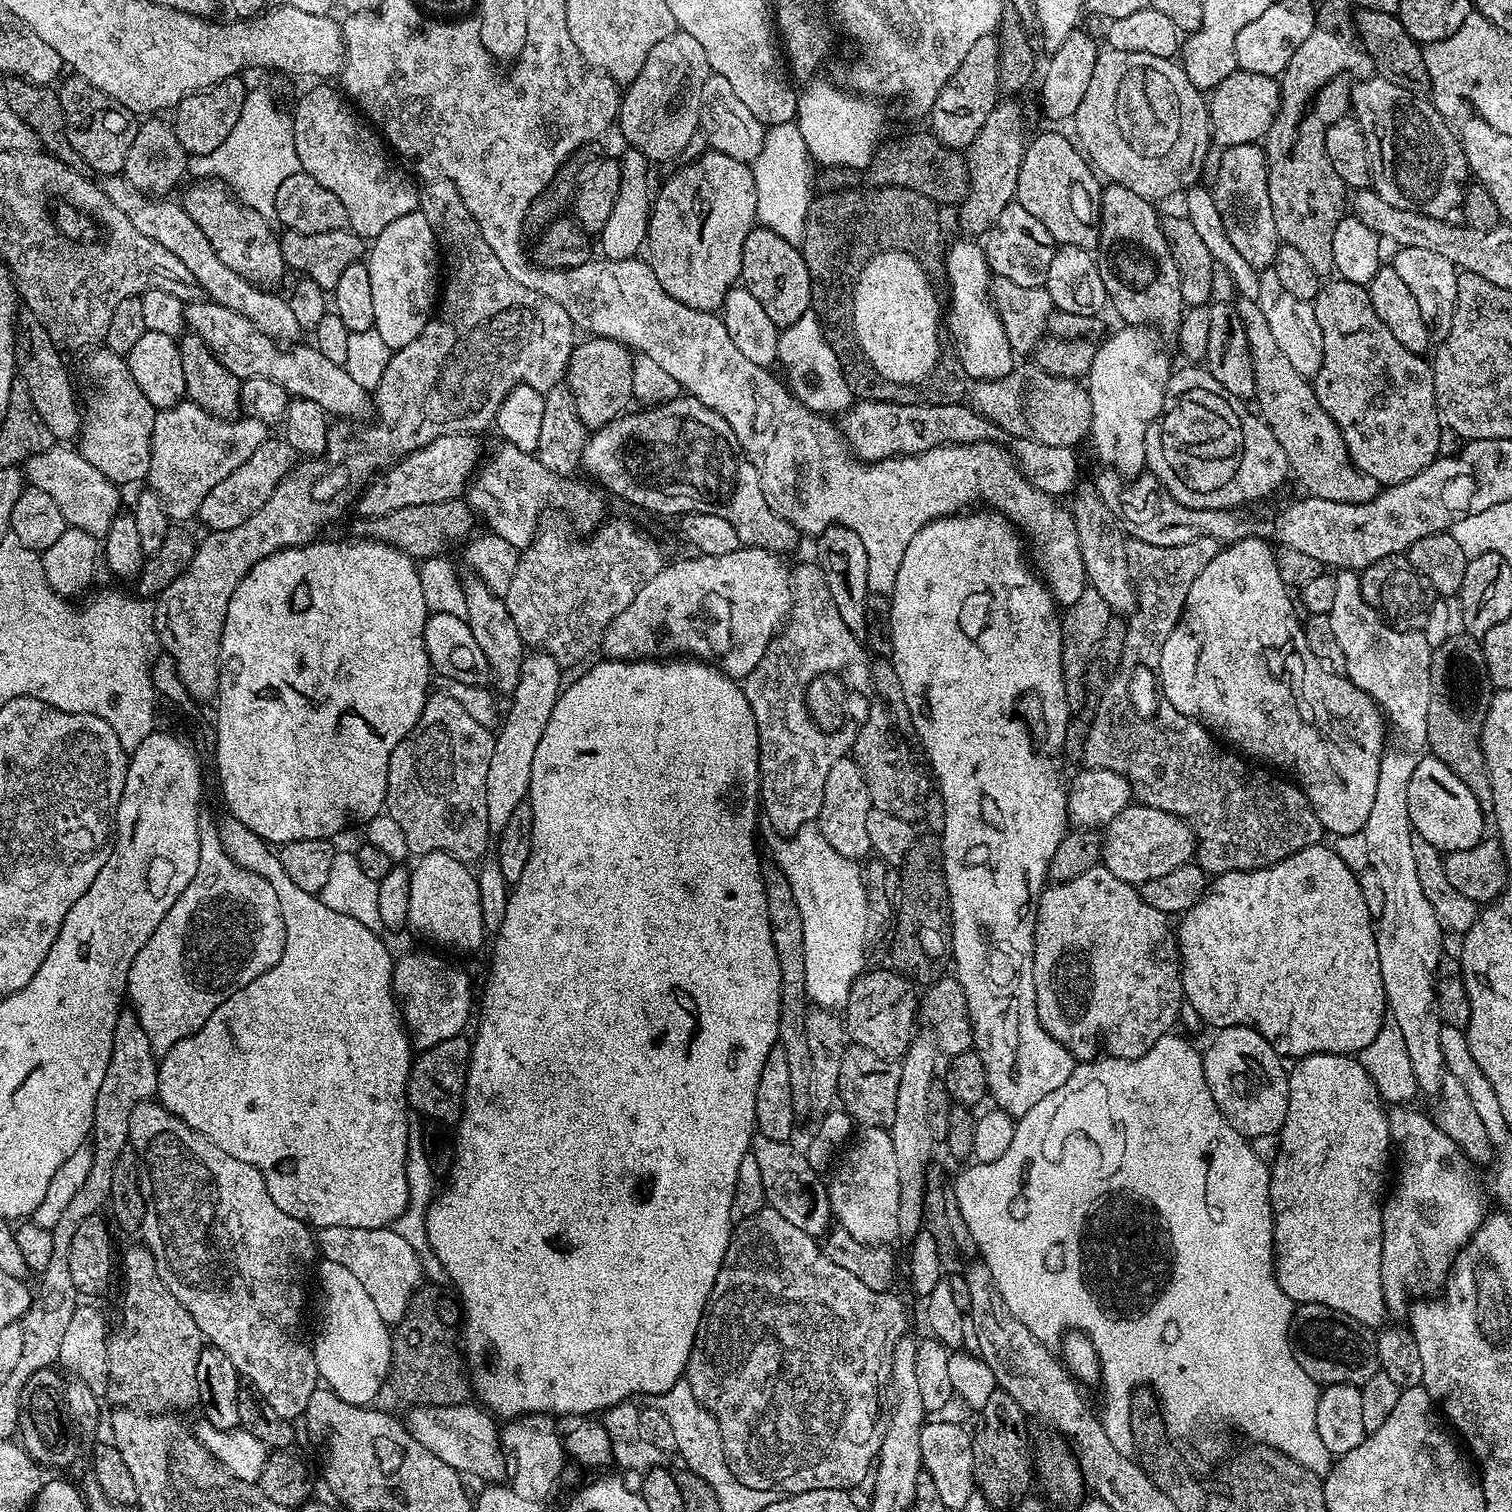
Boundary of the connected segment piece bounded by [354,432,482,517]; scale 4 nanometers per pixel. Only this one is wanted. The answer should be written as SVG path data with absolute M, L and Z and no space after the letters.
M459 432L434 438L426 446L403 456L391 468L379 473L359 493L354 508L361 517L390 514L402 506L422 506L430 502L446 502L465 495L466 489L481 463L480 444L475 435Z

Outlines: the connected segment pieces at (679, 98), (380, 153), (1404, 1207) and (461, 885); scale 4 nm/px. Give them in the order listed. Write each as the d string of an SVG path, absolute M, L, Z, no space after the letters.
M679 30L670 33L662 42L658 42L646 54L646 62L642 62L642 70L638 70L638 78L627 85L620 102L618 113L618 129L628 139L627 145L636 148L649 162L656 160L672 160L680 156L698 136L700 127L700 107L702 106L702 86L710 75L706 50L690 34Z
M312 88L296 104L294 127L300 167L346 206L348 228L372 242L390 222L419 209L420 188L407 171L399 168L379 131L336 92Z
M1396 1106L1388 1112L1392 1142L1398 1146L1398 1152L1400 1148L1400 1173L1396 1176L1396 1185L1393 1188L1391 1185L1382 1204L1382 1286L1384 1304L1392 1314L1407 1313L1410 1307L1404 1288L1420 1292L1416 1294L1435 1293L1432 1291L1435 1290L1436 1283L1438 1288L1441 1281L1451 1273L1454 1257L1479 1230L1486 1215L1479 1190L1468 1181L1468 1176L1464 1173L1465 1161L1460 1149L1439 1128L1431 1115L1423 1116L1420 1112L1407 1112L1408 1110L1407 1107Z
M431 852L419 857L410 871L410 914L407 927L420 936L453 948L456 952L472 952L486 939L482 922L482 898L478 894L476 872L465 861L445 852Z

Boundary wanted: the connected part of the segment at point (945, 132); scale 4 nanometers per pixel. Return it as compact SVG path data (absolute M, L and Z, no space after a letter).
M995 35L983 36L970 46L966 58L962 58L962 66L954 70L954 74L942 86L938 98L930 113L930 131L948 148L966 150L978 138L978 130L982 130L982 122L990 110L994 110L998 97L1001 95L998 86L998 42Z

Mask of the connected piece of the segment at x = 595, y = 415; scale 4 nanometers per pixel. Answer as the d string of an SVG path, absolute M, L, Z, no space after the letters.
M605 336L584 338L572 350L568 360L566 386L572 392L578 418L589 430L604 428L617 416L623 416L633 403L632 387L634 386L634 356L628 345L620 340L611 340Z

